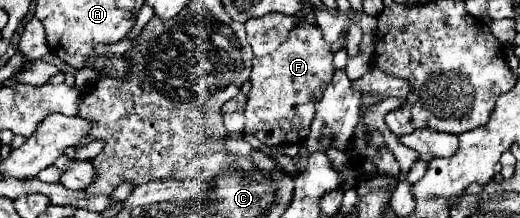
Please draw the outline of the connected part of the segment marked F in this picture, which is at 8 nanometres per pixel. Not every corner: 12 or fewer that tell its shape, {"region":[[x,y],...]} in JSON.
{"region":[[318,25],[252,61],[244,131],[304,143],[334,73]]}

